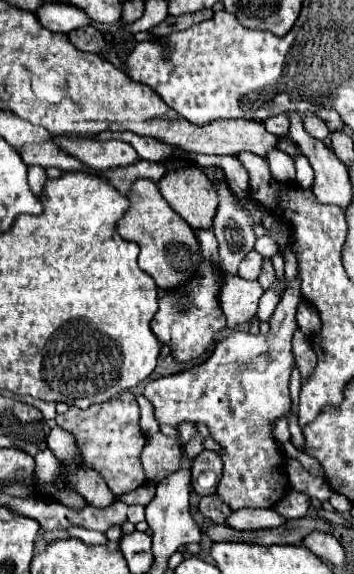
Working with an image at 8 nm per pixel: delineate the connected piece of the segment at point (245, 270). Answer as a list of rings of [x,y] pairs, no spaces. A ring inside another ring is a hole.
[[[251,250],[251,252],[241,260],[237,274],[239,274],[243,280],[257,280],[257,276],[259,276],[259,272],[261,272],[261,262],[263,262],[261,254],[257,254],[255,250]]]

